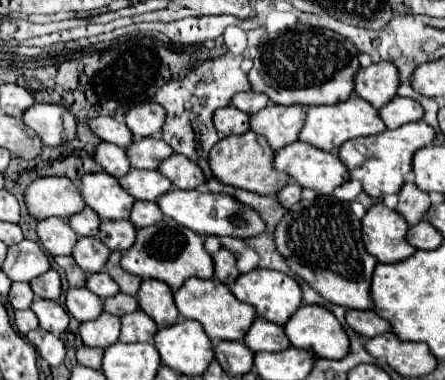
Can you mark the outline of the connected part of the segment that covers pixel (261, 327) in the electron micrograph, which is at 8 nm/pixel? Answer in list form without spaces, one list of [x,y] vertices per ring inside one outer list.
[[[255,318],[253,326],[249,328],[245,336],[245,344],[253,352],[261,352],[261,350],[281,352],[291,346],[287,340],[285,328],[281,324],[271,324],[269,320],[259,320],[259,318]]]

